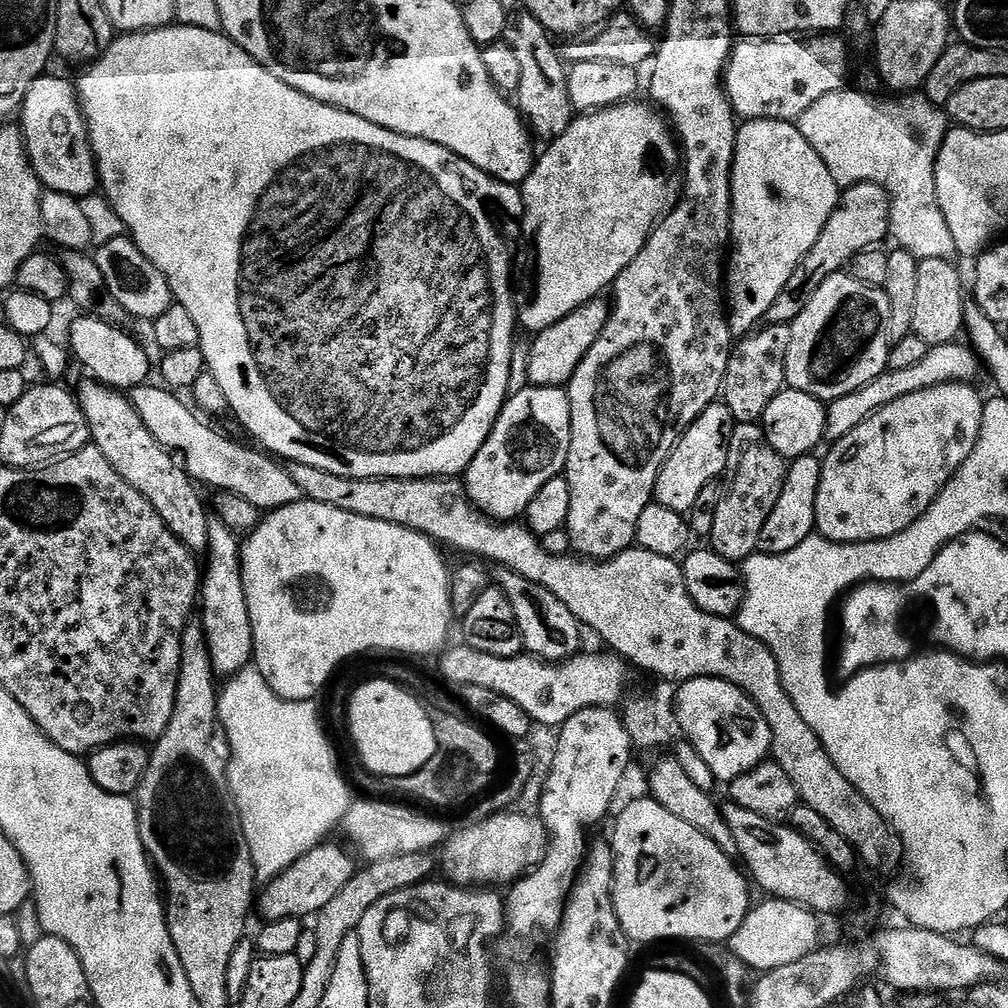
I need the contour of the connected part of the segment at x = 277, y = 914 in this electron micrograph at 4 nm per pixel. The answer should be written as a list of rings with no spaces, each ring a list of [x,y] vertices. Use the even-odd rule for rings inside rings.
[[[332,843],[319,844],[317,848],[310,850],[302,858],[298,858],[298,862],[291,864],[285,872],[263,885],[258,896],[258,912],[260,908],[265,921],[295,916],[315,917],[316,913],[322,910],[322,906],[328,905],[338,894],[338,890],[342,890],[342,886],[346,886],[346,882],[354,878],[358,867],[357,857],[351,851],[350,853],[343,852],[338,845]]]

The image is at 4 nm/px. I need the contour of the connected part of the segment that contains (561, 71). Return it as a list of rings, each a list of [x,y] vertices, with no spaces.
[[[531,14],[520,15],[524,16],[518,17],[517,20],[516,17],[509,19],[508,27],[504,29],[502,37],[503,43],[508,45],[508,49],[514,54],[514,58],[518,60],[520,81],[518,82],[518,90],[514,94],[514,103],[521,117],[526,121],[527,127],[535,135],[537,132],[544,139],[544,142],[551,142],[558,139],[574,119],[572,103],[568,100],[568,68],[558,48],[552,45],[553,37],[548,29],[542,26],[542,22],[538,22],[535,16]]]

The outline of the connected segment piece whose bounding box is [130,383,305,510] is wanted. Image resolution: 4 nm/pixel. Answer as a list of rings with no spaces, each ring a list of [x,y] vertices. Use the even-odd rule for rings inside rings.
[[[146,383],[141,384],[138,388],[131,389],[130,399],[132,404],[138,410],[142,422],[146,422],[146,426],[154,434],[157,442],[164,445],[165,448],[171,450],[173,453],[181,454],[180,452],[184,452],[185,458],[188,459],[186,471],[193,480],[199,482],[201,485],[209,484],[212,488],[220,488],[216,490],[219,490],[221,493],[246,498],[246,502],[253,504],[257,510],[271,510],[273,508],[281,508],[282,506],[290,506],[305,499],[302,486],[298,486],[298,482],[292,477],[291,471],[279,459],[273,458],[271,455],[265,454],[255,447],[252,447],[253,449],[243,448],[242,445],[235,444],[234,441],[227,440],[224,436],[219,436],[210,425],[203,424],[176,397],[179,395],[175,391],[169,390],[164,386],[159,386],[160,388],[152,387],[151,383]]]

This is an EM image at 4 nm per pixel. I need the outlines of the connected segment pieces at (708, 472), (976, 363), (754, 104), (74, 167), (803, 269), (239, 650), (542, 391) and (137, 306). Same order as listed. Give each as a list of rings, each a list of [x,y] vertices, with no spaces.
[[[723,402],[710,405],[681,434],[680,441],[666,458],[666,462],[656,479],[655,503],[657,505],[660,503],[668,512],[676,512],[672,514],[684,514],[680,512],[691,513],[698,494],[707,488],[708,484],[725,475],[728,466],[728,444],[732,441],[733,427],[732,415]]]
[[[953,342],[931,345],[926,358],[922,358],[922,362],[916,363],[915,366],[909,366],[907,370],[883,372],[881,376],[874,378],[874,382],[846,394],[842,398],[831,401],[827,405],[827,435],[832,436],[832,438],[839,438],[850,434],[859,424],[865,423],[869,418],[875,416],[880,409],[906,394],[914,394],[918,390],[926,390],[939,384],[967,384],[975,381],[974,378],[979,372],[982,372],[982,365],[976,353],[967,343]]]
[[[824,34],[819,38],[744,38],[733,47],[732,57],[728,60],[728,66],[724,69],[724,93],[728,95],[728,101],[732,104],[732,111],[736,113],[741,121],[750,120],[787,120],[789,122],[799,121],[802,114],[806,114],[806,110],[810,110],[810,106],[814,106],[814,102],[818,102],[818,98],[822,98],[826,94],[834,94],[841,91],[845,87],[844,79],[848,76],[848,52],[842,45],[836,41],[837,37],[832,34]]]
[[[45,74],[35,80],[26,90],[24,106],[18,113],[18,127],[24,134],[24,149],[28,151],[28,161],[32,164],[36,177],[49,192],[61,192],[77,198],[93,195],[98,188],[96,156],[92,153],[92,143],[88,137],[88,123],[80,108],[80,98],[76,95],[73,81],[63,80],[60,76]]]
[[[856,184],[852,188],[843,189],[836,201],[836,209],[830,214],[818,242],[804,255],[804,260],[790,274],[788,288],[807,289],[809,286],[821,284],[827,276],[841,271],[851,260],[867,248],[883,245],[888,230],[888,210],[890,201],[885,192],[876,184]]]
[[[213,531],[210,536],[210,547],[206,553],[208,568],[206,564],[202,576],[202,619],[210,646],[212,668],[221,677],[231,678],[253,663],[254,630],[250,622],[248,595],[244,589],[242,544],[235,531],[223,531]]]
[[[524,386],[521,392],[513,391],[492,433],[486,438],[482,450],[470,462],[467,472],[463,473],[462,483],[468,490],[468,497],[485,516],[497,522],[512,522],[527,513],[530,502],[550,478],[561,475],[567,469],[570,454],[570,438],[572,437],[572,415],[568,393],[563,387],[537,388]]]
[[[121,238],[106,242],[101,248],[95,249],[98,270],[106,278],[106,286],[110,286],[110,294],[122,302],[129,317],[155,322],[166,314],[174,303],[174,297],[164,275],[138,250],[138,246],[130,238]]]

